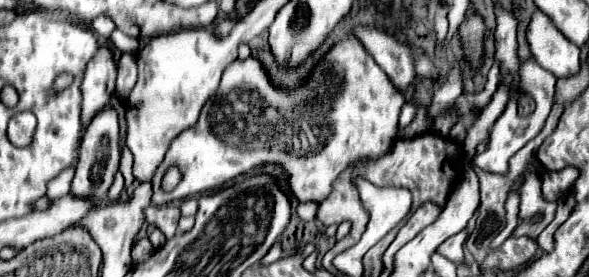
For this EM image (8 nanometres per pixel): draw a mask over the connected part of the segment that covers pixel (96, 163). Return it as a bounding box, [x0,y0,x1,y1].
[72,106,120,198]

